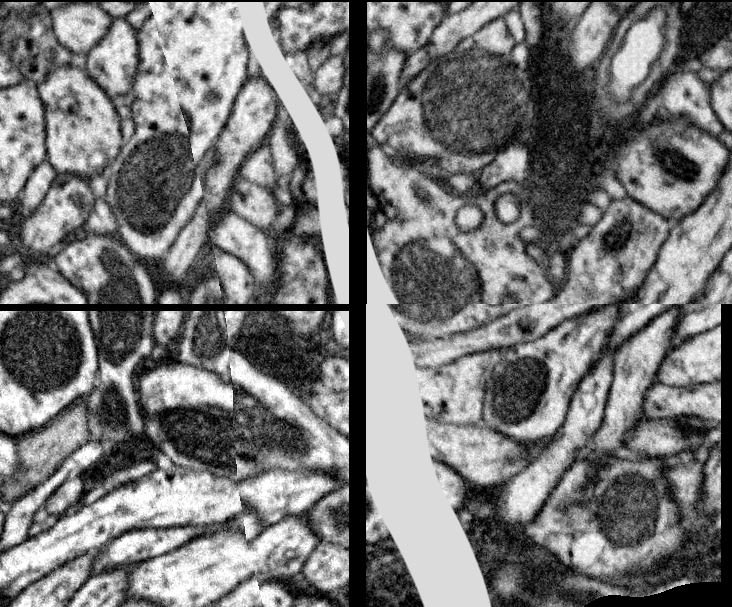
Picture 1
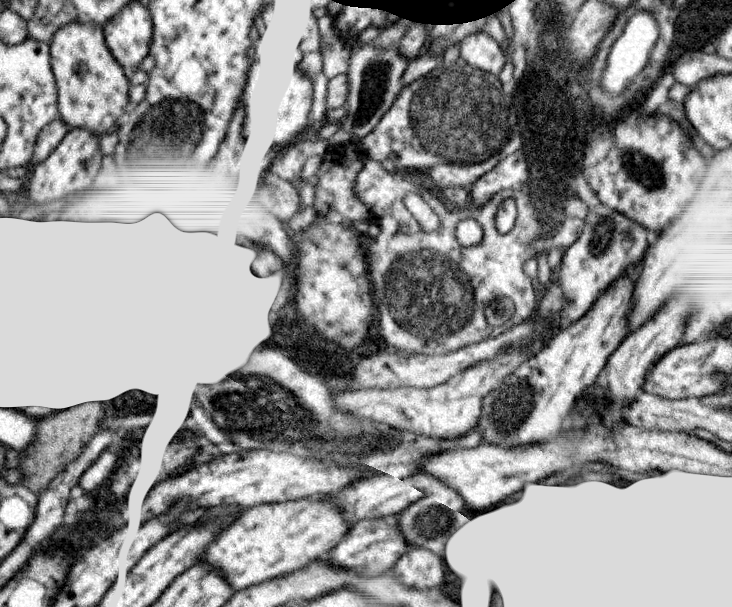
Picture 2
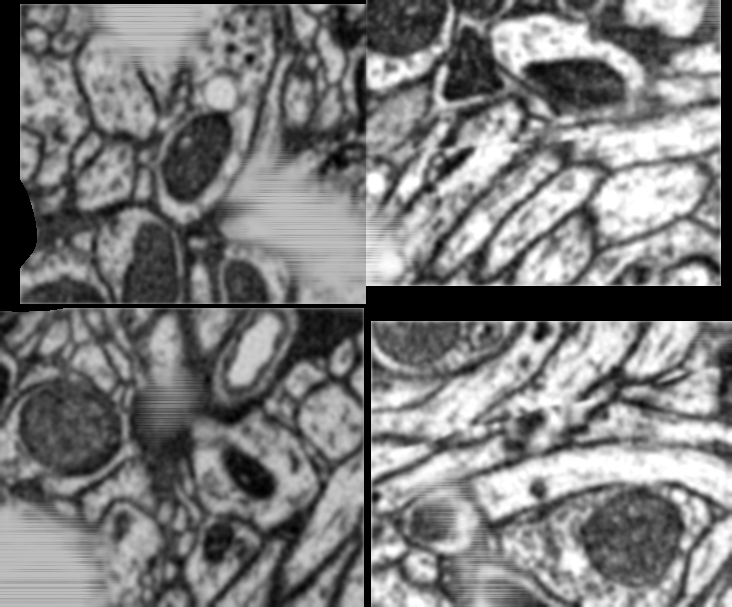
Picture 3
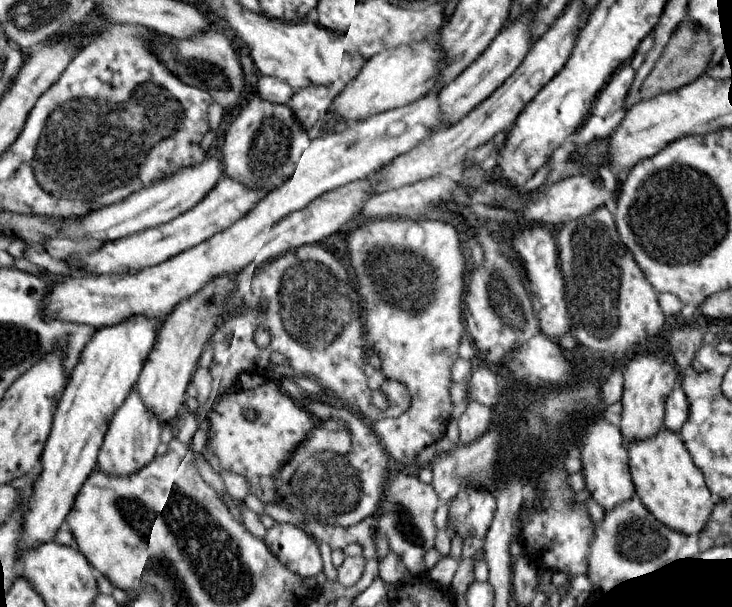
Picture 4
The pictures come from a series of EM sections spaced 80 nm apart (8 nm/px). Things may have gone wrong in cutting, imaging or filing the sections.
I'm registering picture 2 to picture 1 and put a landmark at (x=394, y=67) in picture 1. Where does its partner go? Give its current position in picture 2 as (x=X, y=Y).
(x=386, y=82)

